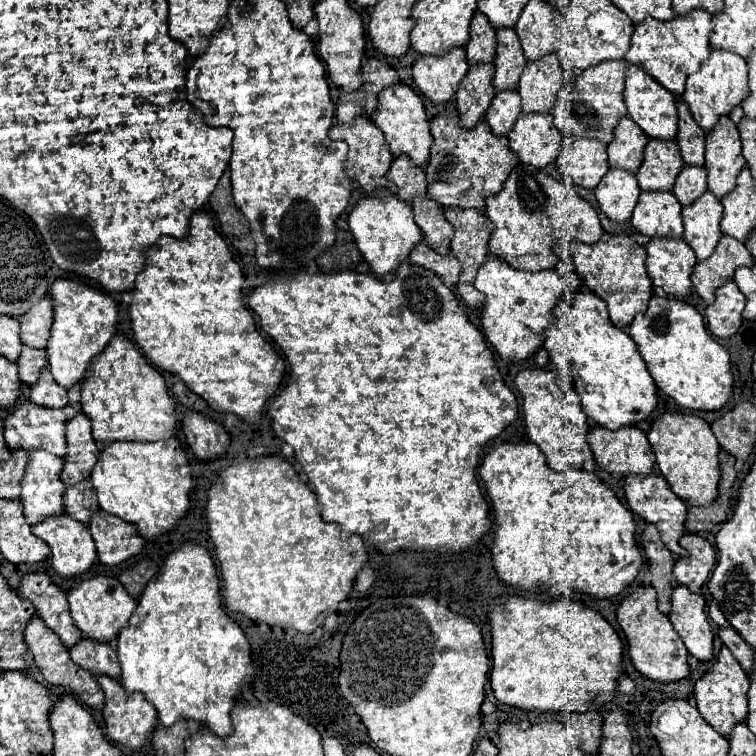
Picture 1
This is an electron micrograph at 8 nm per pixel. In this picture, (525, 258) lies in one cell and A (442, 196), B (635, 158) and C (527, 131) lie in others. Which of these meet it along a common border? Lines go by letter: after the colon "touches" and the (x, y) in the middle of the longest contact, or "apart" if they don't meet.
A: touches (501, 187)
B: apart
C: touches (531, 165)

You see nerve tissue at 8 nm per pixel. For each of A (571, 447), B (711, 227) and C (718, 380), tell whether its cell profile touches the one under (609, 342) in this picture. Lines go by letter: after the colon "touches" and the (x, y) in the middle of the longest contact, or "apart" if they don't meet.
A: touches (582, 408)
B: apart
C: touches (641, 357)

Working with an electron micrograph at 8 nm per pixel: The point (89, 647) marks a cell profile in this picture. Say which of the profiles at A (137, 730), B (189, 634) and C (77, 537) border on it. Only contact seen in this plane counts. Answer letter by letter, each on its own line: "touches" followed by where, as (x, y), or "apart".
A: touches (108, 675)
B: touches (117, 660)
C: apart

